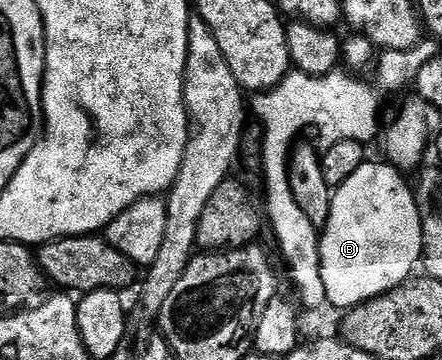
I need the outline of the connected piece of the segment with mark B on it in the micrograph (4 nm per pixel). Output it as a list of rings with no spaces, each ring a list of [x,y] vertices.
[[[374,159],[367,160],[366,164],[361,165],[356,171],[352,171],[352,176],[349,179],[344,179],[344,183],[339,189],[333,190],[330,198],[330,214],[328,215],[328,223],[326,228],[321,230],[319,243],[320,275],[323,277],[324,291],[326,292],[326,300],[331,306],[333,304],[341,311],[349,311],[355,305],[362,305],[366,301],[371,301],[374,297],[379,297],[382,293],[389,293],[391,289],[397,289],[411,280],[414,268],[419,268],[420,262],[423,260],[422,255],[422,218],[423,214],[418,213],[418,205],[414,202],[414,193],[406,186],[406,181],[401,172],[395,169],[389,163],[383,163],[381,160],[374,161]]]

